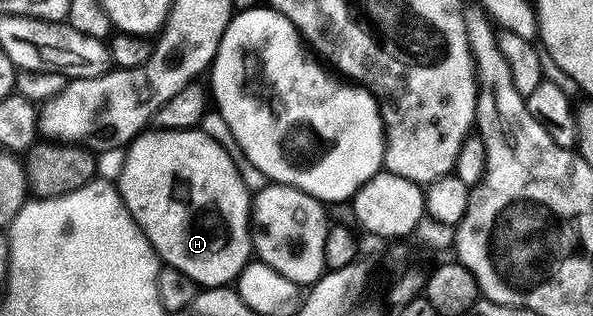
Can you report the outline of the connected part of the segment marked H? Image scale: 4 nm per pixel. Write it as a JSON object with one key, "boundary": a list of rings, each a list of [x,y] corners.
{"boundary":[[[155,127],[140,133],[126,146],[122,154],[123,166],[119,169],[117,188],[129,215],[133,215],[133,219],[155,248],[160,262],[168,269],[176,269],[189,275],[189,279],[193,279],[196,286],[217,289],[230,286],[248,261],[252,260],[253,193],[252,190],[247,190],[247,185],[243,182],[234,159],[227,154],[226,147],[201,130],[199,127],[194,129]]]}

